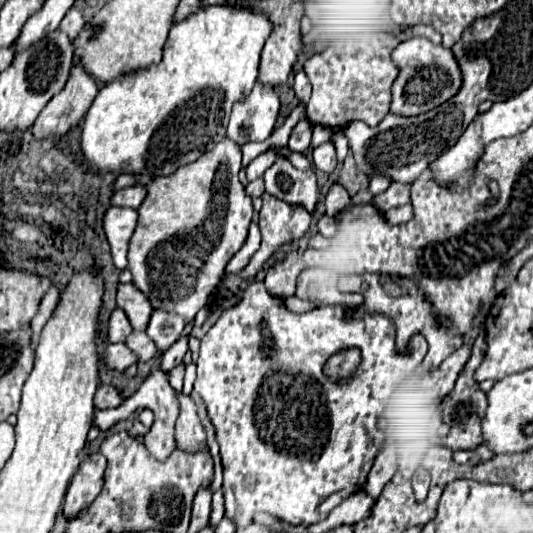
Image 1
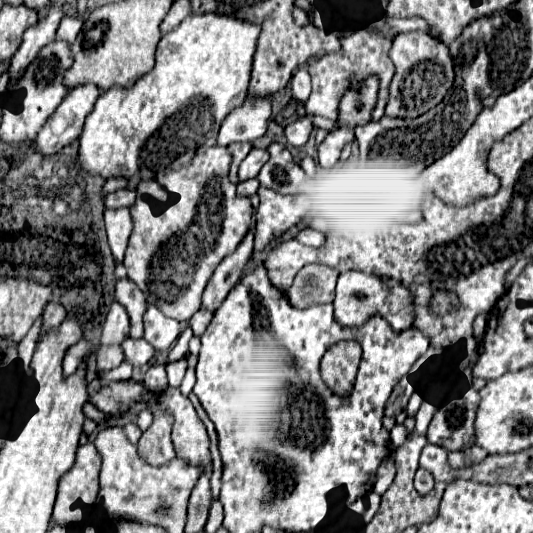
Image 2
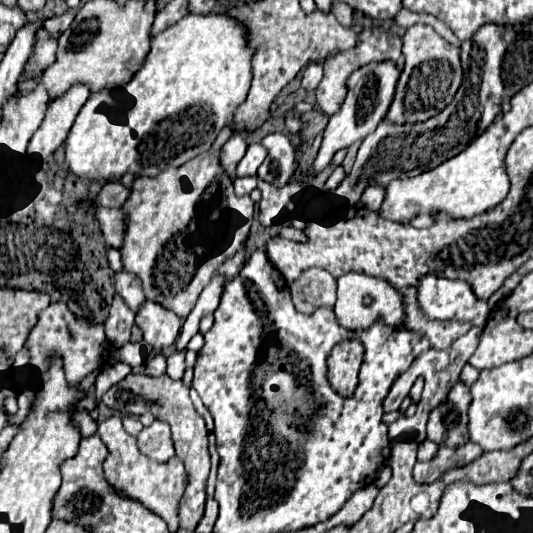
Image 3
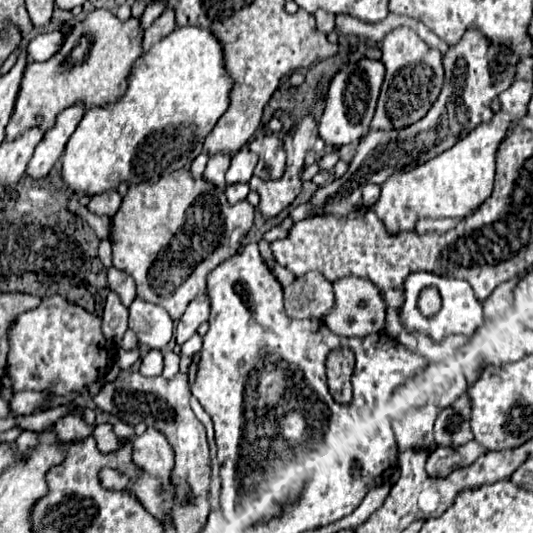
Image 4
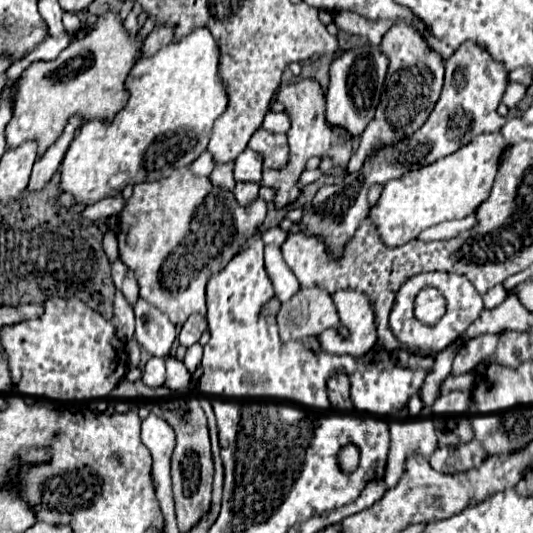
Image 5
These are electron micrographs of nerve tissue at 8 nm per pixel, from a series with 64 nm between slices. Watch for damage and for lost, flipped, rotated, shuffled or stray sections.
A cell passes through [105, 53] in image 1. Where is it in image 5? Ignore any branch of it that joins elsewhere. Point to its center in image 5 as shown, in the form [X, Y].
[88, 78]

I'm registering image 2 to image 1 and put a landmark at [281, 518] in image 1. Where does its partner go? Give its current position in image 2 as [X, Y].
[284, 521]

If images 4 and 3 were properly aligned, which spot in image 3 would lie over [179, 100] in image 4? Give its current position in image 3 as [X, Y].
[186, 92]

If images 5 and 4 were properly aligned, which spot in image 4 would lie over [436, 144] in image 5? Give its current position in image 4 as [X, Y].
[435, 139]

